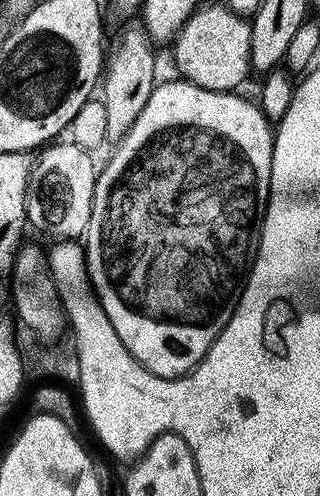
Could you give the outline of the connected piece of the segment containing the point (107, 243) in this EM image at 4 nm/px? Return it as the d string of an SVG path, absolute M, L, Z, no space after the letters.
M186 81L178 82L160 82L155 86L149 101L145 101L145 109L141 109L141 117L137 117L129 133L125 133L125 137L114 144L115 152L108 157L104 167L102 164L101 170L95 176L93 209L89 213L85 236L87 271L91 274L91 283L99 296L99 304L105 309L127 352L142 367L163 379L177 379L180 375L192 371L203 360L221 329L225 329L229 317L233 317L257 250L263 212L267 210L267 199L271 196L271 162L275 148L272 124L263 116L258 102L251 100L250 103L249 100L242 99L239 93L210 91Z

